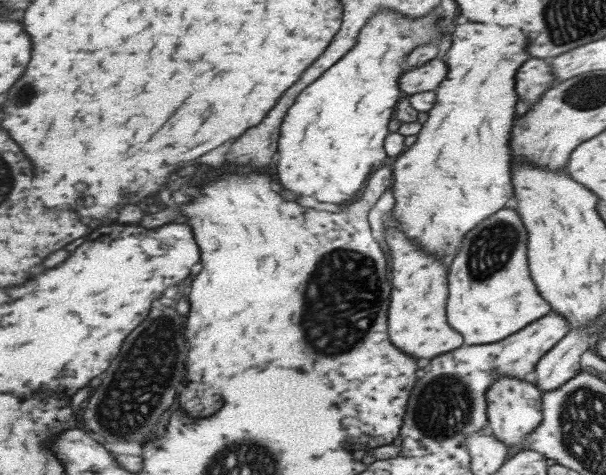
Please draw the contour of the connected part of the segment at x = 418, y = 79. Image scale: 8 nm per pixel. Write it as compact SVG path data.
M436 57L424 65L406 69L398 79L398 89L406 95L430 91L444 79L444 75L446 75L446 65L442 61L438 61L438 57Z

